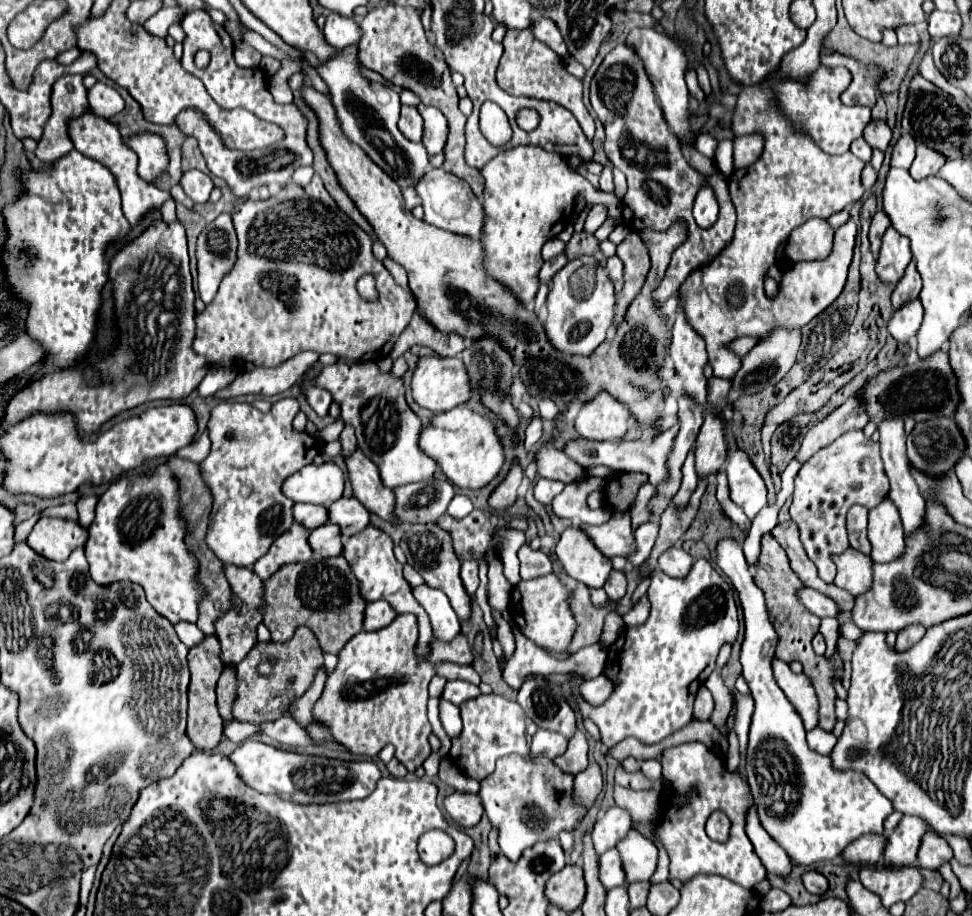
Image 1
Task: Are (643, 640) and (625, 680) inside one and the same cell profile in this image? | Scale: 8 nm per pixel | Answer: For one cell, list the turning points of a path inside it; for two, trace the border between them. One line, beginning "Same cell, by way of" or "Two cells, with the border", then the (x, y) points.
Same cell, by way of (643, 665)

